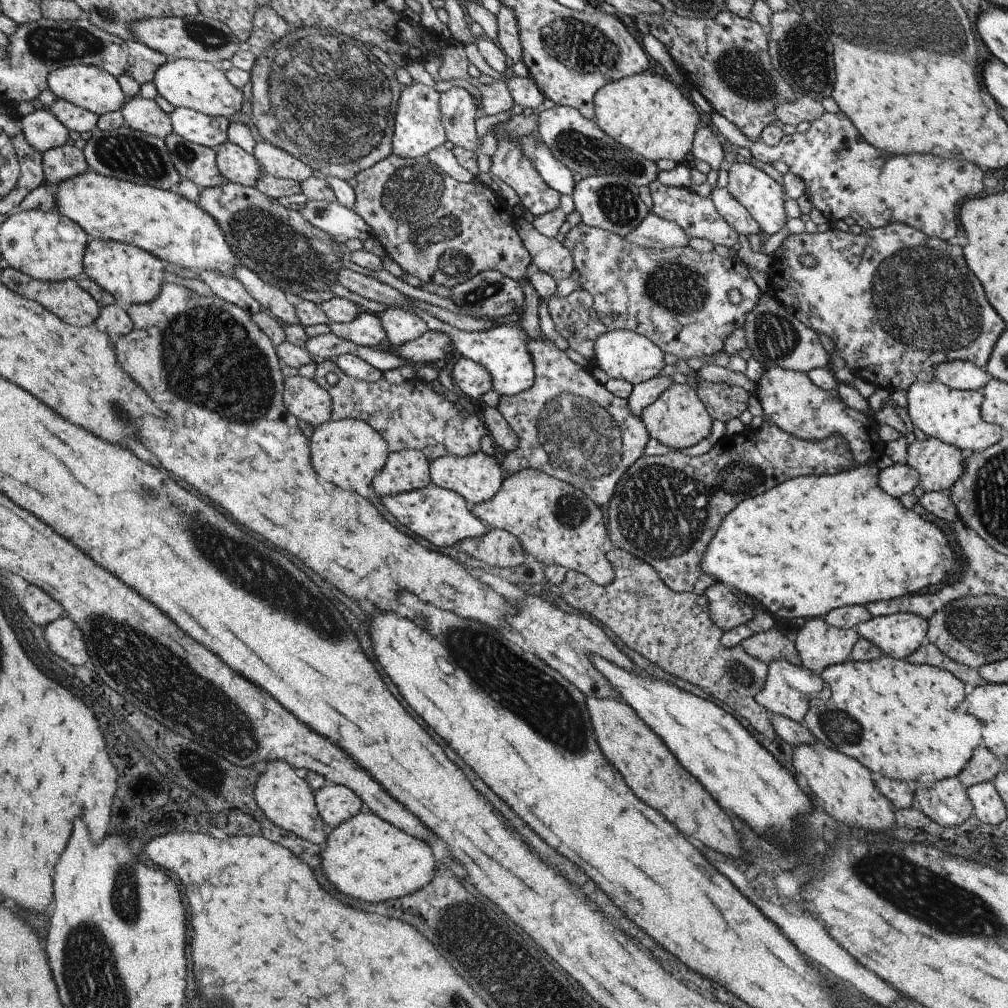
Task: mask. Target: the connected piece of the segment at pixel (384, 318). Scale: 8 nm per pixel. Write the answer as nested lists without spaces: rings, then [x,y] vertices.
[[[390,308],[381,312],[380,319],[387,334],[387,343],[392,347],[400,347],[429,331],[424,319],[408,310]]]

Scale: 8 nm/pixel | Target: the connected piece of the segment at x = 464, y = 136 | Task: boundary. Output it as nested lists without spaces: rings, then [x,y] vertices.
[[[451,87],[439,92],[441,121],[445,128],[447,140],[456,147],[474,151],[481,144],[474,122],[480,116],[473,97],[464,87]]]

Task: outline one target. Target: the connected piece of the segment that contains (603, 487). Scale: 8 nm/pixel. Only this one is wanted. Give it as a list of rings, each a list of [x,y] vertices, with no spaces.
[[[530,338],[528,348],[535,366],[534,384],[520,394],[501,395],[496,407],[519,438],[516,450],[500,453],[504,476],[529,468],[541,470],[580,489],[599,507],[608,504],[618,479],[644,453],[650,438],[645,424],[639,416],[631,413],[628,399],[614,396],[585,367],[574,363],[566,351],[559,350],[548,340],[534,341]]]

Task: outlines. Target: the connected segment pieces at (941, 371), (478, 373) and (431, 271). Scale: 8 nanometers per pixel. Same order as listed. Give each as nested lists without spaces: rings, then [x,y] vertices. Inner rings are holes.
[[[956,359],[941,362],[934,368],[933,376],[948,388],[960,389],[961,391],[982,390],[991,377],[986,369],[982,369],[970,361]]]
[[[461,357],[452,366],[456,389],[466,398],[480,398],[493,388],[492,377],[486,367],[468,357]]]
[[[392,153],[376,165],[361,170],[353,189],[353,211],[370,226],[372,236],[380,242],[387,256],[406,273],[420,278],[422,283],[436,283],[450,289],[478,273],[498,271],[522,285],[530,276],[532,259],[515,228],[517,218],[512,207],[484,183],[456,181],[430,161],[427,155],[402,158]]]

